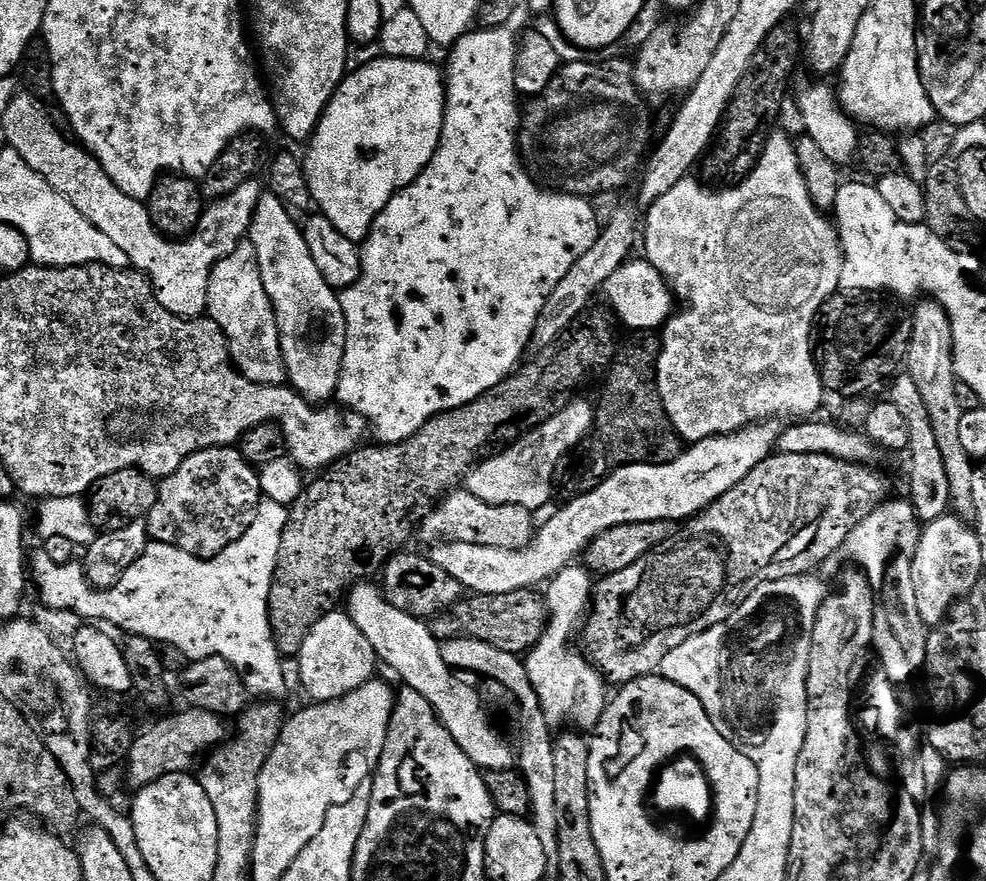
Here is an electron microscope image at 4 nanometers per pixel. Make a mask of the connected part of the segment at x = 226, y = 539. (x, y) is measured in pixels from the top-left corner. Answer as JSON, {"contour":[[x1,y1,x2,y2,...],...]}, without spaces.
{"contour":[[239,447,207,448,182,462,174,474,159,481,156,501,148,511,146,523,149,537,157,544,169,544,178,550,186,550,191,556,217,556,226,546,238,542,256,517,256,508,262,499,260,477,257,469,249,464]]}

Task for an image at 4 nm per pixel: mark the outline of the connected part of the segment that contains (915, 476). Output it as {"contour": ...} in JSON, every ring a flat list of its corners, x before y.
{"contour":[[900,374,891,381,887,399,894,406,898,406,902,419,908,427,908,452,912,456,912,465,908,468,908,488,912,491,910,503,916,512,917,520,927,522,949,515,950,481,946,474,946,465,942,462,942,453,938,450,938,441,934,438,934,426,930,422,930,414,926,411,926,401,918,391,914,378,907,374]]}

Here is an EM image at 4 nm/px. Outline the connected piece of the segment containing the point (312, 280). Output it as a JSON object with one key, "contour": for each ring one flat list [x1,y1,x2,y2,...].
{"contour":[[261,195,258,210,252,219,250,242,254,246,254,254,258,254,258,270,262,270,262,286,266,286,266,294,270,296,272,309,280,331,282,358,288,371,287,383,295,388,312,404,317,406,331,401,340,385,342,362,346,358,346,314,342,310,340,292,322,278,322,270,314,263,310,255,310,246,306,246,303,227,282,206,277,196]]}

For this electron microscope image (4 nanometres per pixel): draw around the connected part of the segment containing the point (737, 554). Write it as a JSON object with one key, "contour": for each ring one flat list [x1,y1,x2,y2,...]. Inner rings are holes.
{"contour":[[777,451,775,454,767,456,762,463,754,466,738,486,734,486,722,498,718,498,710,507,703,512,696,513,683,525,681,530,673,531,672,537,642,558,634,562,634,566,626,566,626,570,614,572,603,577,604,580,595,585,594,595,590,601,590,615,582,628,582,637,584,636,584,645,582,651,585,656,591,660,592,665,600,671,609,685,623,686,641,680,644,676,651,676,659,673,662,666,662,658,670,654,670,650,678,650,682,642,694,638,698,634,710,631,711,628,719,628,727,625,740,603,746,601,751,592,760,584,766,582,778,582,779,579,790,578,794,575,806,575,813,571,815,564,824,564,832,555,839,553,847,542,847,536,851,534,856,526,862,523,868,515,880,507,885,500,889,499,888,480,880,472,875,472,875,467,868,464,856,464,854,461,839,460,834,456,826,454,792,454],[804,496,812,496,812,528,808,528,808,512,804,507,808,500]]}

